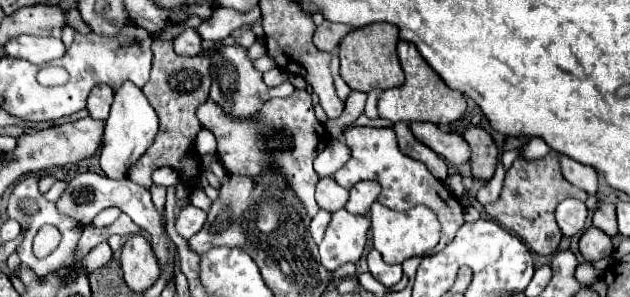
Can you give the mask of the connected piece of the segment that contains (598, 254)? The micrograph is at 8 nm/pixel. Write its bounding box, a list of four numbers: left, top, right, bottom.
[579,227,613,263]

